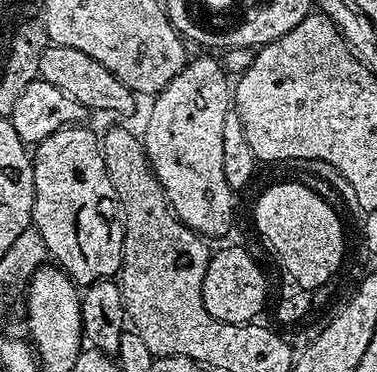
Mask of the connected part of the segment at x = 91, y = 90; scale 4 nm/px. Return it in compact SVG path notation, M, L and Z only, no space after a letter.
M48 45L45 53L41 53L41 65L39 66L39 78L49 81L49 85L54 85L56 89L61 89L65 97L73 97L73 101L86 107L88 112L108 111L111 115L131 115L135 111L137 96L101 61L93 61L89 53L81 53L81 49L69 49L65 45Z

